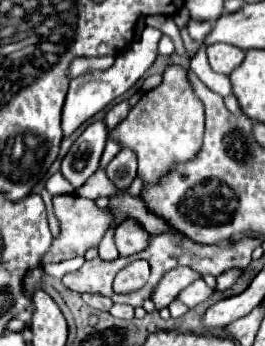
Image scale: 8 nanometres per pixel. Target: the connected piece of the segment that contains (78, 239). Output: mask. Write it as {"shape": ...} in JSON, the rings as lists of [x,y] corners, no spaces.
{"shape":[[[57,195],[53,197],[53,213],[59,221],[59,237],[53,239],[49,251],[43,255],[41,265],[45,267],[47,263],[59,263],[63,259],[69,259],[73,255],[85,255],[85,249],[89,245],[97,245],[103,233],[111,227],[113,215],[109,209],[97,209],[95,201],[87,201],[79,195]]]}

